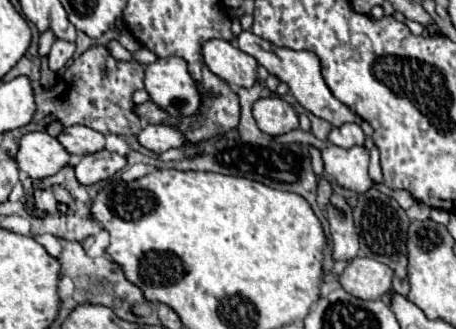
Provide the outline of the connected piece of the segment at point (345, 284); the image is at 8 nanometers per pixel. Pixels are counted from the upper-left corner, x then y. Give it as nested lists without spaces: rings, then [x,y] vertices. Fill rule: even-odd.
[[[355,257],[339,277],[341,287],[359,299],[379,299],[391,289],[391,269],[369,257]]]

